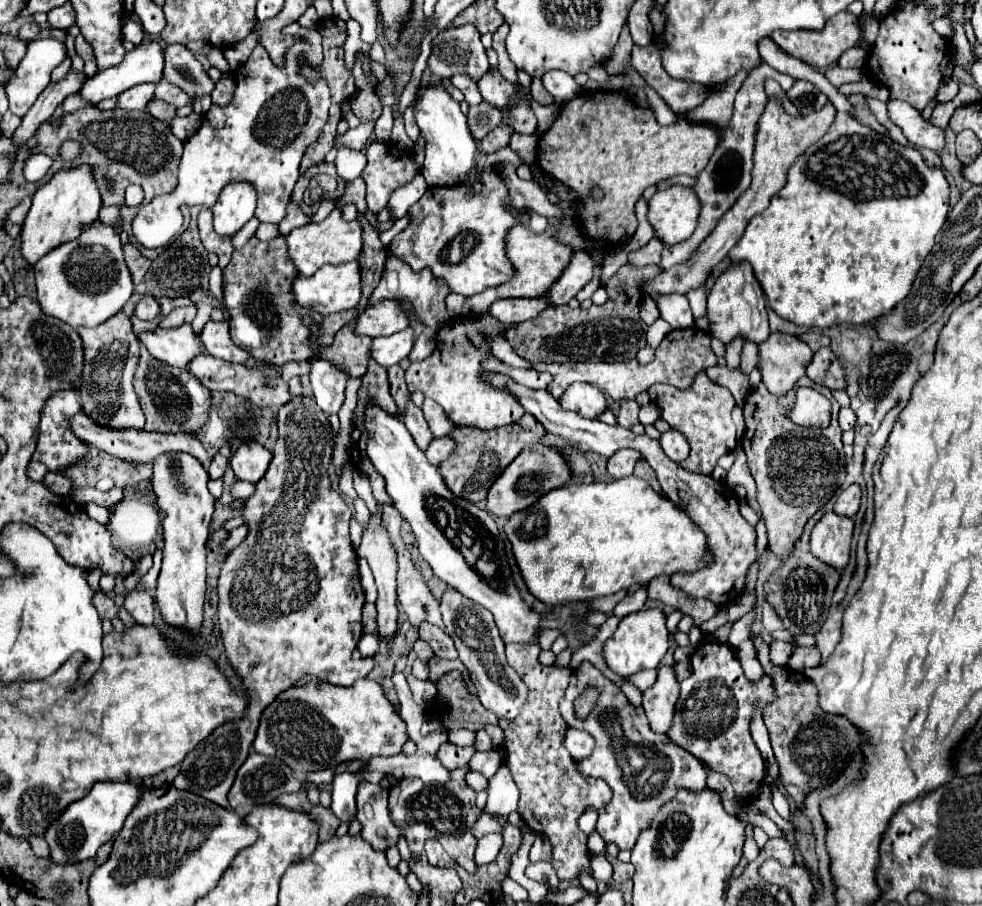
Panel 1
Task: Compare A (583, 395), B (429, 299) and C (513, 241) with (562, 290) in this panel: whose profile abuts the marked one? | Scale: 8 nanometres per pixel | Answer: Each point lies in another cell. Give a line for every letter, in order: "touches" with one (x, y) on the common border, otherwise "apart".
A: apart
B: apart
C: touches (558, 276)

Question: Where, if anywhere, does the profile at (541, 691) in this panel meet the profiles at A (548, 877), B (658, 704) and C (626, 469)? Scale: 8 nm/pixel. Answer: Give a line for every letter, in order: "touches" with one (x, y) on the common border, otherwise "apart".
A: touches (555, 871)
B: apart
C: apart

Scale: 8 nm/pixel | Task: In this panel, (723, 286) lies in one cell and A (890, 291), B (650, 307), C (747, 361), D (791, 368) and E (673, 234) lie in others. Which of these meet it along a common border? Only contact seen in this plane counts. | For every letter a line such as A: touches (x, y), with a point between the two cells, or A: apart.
A: touches (755, 278)
B: apart
C: touches (752, 341)
D: touches (765, 339)
E: apart

